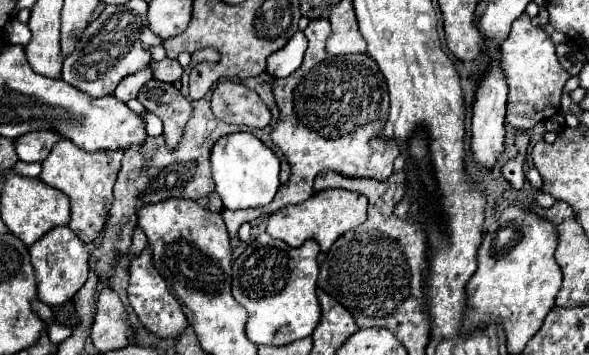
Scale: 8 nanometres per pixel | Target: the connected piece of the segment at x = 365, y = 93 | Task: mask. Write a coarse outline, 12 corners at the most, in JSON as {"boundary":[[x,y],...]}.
{"boundary":[[310,20],[306,70],[272,82],[272,142],[292,174],[244,222],[302,204],[334,170],[386,180],[386,78],[368,54],[332,58]]}

